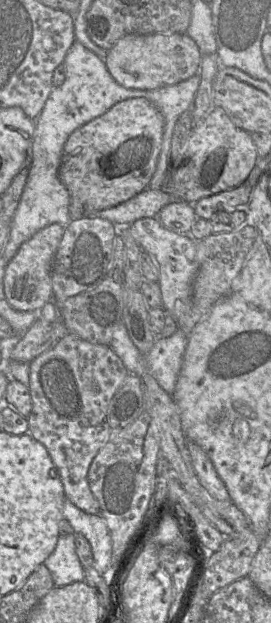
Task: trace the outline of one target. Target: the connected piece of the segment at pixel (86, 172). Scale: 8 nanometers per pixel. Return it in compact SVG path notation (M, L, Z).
M146 98L116 103L106 113L77 130L64 145L59 169L73 190L71 221L115 207L152 184L164 138L164 119Z

